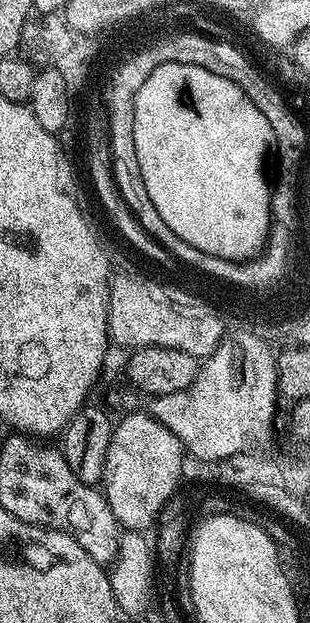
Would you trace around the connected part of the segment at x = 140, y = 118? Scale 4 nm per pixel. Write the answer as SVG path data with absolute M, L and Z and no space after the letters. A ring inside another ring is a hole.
M173 61L156 67L156 71L152 71L152 75L148 75L144 87L140 87L140 91L136 91L134 142L136 143L136 163L140 167L140 175L144 175L144 187L148 187L148 199L152 199L156 211L160 211L160 219L163 220L163 223L178 231L192 247L203 249L210 255L233 261L248 261L262 252L270 233L272 190L269 184L266 186L266 173L262 170L262 164L266 161L266 148L271 148L272 134L268 119L264 119L264 111L260 111L260 107L256 107L252 98L235 81L215 73L213 69L205 69L203 65L189 65Z

